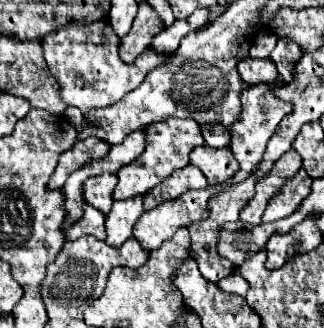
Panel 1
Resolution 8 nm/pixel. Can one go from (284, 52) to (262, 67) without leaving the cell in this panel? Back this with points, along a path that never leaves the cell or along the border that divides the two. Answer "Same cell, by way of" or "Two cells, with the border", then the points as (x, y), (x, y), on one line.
Two cells, with the border (270, 57), (271, 60), (273, 60), (273, 62), (276, 64), (277, 70), (280, 74), (280, 80)

